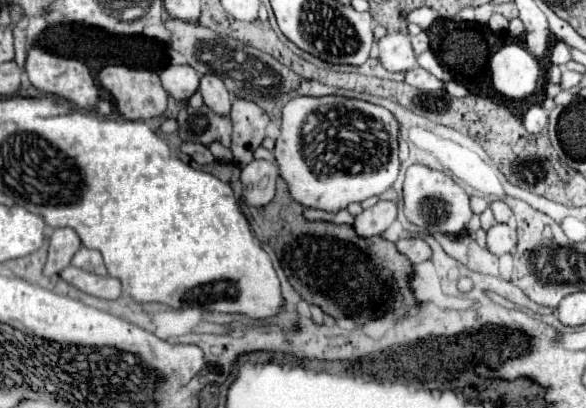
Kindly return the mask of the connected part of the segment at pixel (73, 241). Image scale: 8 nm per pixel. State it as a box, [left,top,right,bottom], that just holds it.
[45,227,81,275]

